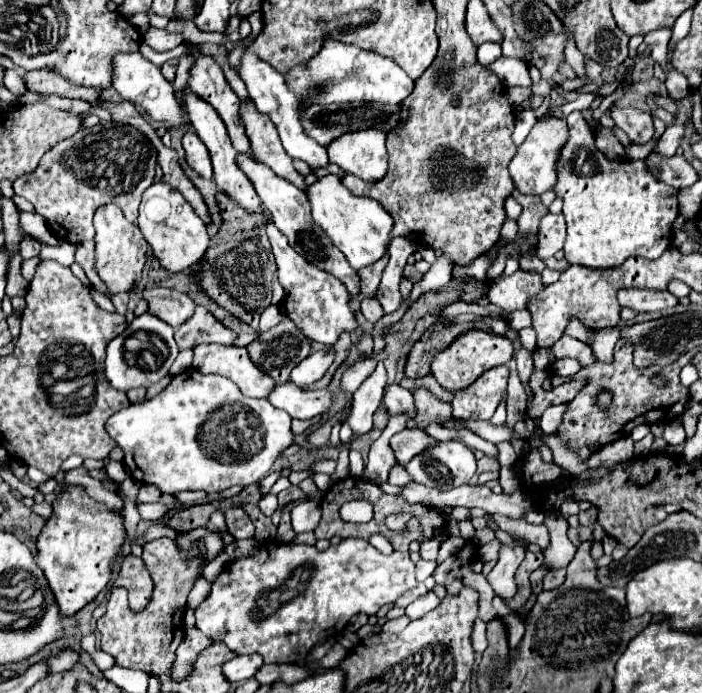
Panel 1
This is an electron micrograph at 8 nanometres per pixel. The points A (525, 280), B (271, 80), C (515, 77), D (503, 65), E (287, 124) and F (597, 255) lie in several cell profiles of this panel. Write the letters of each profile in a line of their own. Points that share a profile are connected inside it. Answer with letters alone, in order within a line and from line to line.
A
B E
C D
F

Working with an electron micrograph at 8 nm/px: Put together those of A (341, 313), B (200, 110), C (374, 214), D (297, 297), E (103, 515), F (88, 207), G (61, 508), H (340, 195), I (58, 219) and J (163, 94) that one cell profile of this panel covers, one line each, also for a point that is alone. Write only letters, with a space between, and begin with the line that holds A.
A D
B
C H
E G
F I
J

